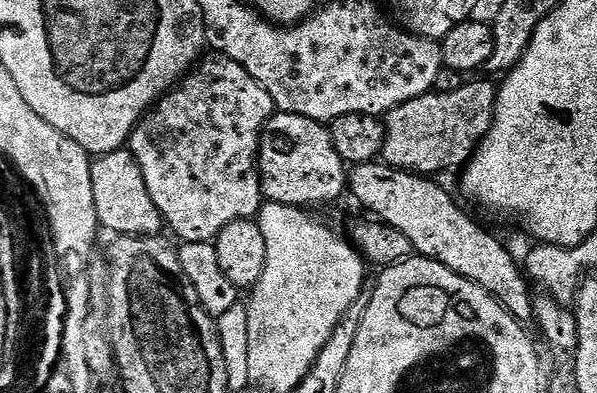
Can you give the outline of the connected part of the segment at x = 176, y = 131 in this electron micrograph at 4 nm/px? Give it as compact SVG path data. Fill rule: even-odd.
M218 53L209 57L213 58L207 59L206 62L204 60L198 61L195 69L186 74L164 98L157 99L152 109L137 123L136 128L129 135L127 143L129 153L133 155L133 159L139 164L139 168L143 172L143 180L147 184L147 192L151 192L151 200L155 200L155 208L159 208L161 217L167 223L168 229L170 226L178 234L178 239L181 242L213 242L217 234L223 232L223 228L227 228L227 224L256 219L263 205L259 151L264 128L275 113L273 98L267 92L267 88L263 88L263 84L259 84L259 80L255 80L255 76L251 76L251 72L247 72L247 68L243 68L235 60Z

